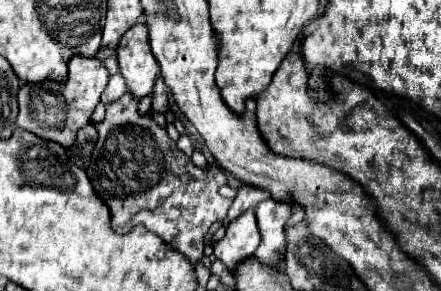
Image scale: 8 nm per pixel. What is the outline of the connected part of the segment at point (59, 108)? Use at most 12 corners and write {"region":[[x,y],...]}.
{"region":[[73,55],[69,79],[19,89],[17,125],[65,149],[109,73]]}

